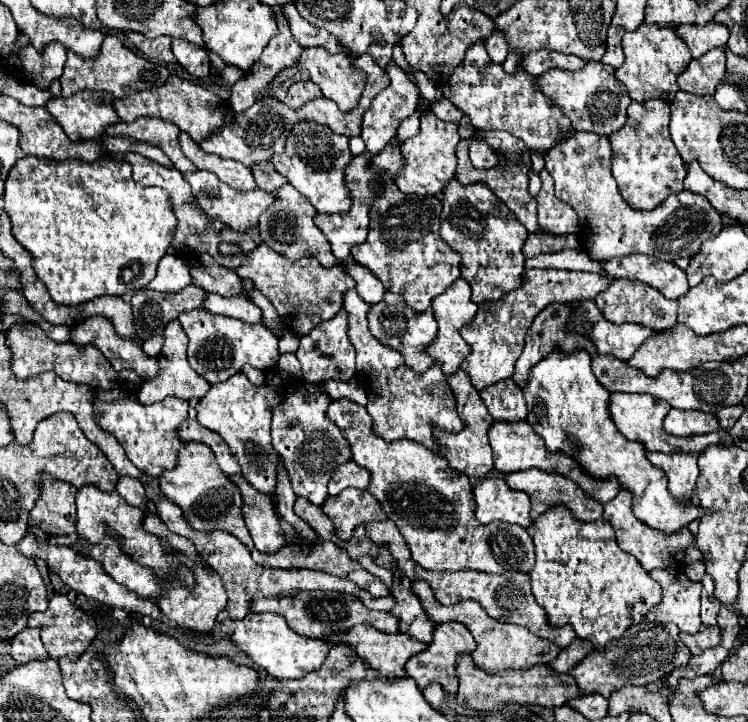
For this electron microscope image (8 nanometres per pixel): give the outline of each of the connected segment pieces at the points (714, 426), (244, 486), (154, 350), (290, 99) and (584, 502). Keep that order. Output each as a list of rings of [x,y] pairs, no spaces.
[[[670,409],[670,413],[664,419],[664,429],[670,435],[676,437],[692,437],[692,435],[704,435],[718,431],[718,421],[714,413],[704,411],[680,411]]]
[[[228,475],[242,493],[242,517],[254,541],[254,547],[260,553],[276,553],[284,547],[284,537],[280,533],[280,519],[272,505],[268,505],[268,497],[260,497],[248,481],[240,479],[240,475]]]
[[[154,335],[142,345],[142,350],[150,357],[157,357],[162,349],[164,339],[162,335]]]
[[[298,81],[294,83],[290,89],[288,89],[288,95],[284,99],[284,105],[288,105],[290,109],[300,109],[304,103],[312,101],[312,99],[318,99],[322,97],[322,91],[316,83],[312,81]]]
[[[526,469],[526,471],[518,471],[518,473],[508,473],[506,479],[510,489],[516,491],[524,491],[530,501],[532,501],[532,511],[530,511],[530,519],[536,521],[542,513],[546,513],[548,509],[552,509],[556,503],[564,505],[574,519],[580,521],[596,521],[602,517],[602,505],[598,501],[592,501],[590,497],[584,497],[584,491],[580,487],[576,487],[574,481],[568,481],[566,477],[552,477],[552,473],[540,473],[540,469]]]

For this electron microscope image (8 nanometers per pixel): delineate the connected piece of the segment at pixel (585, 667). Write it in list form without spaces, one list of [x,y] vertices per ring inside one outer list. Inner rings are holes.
[[[642,621],[636,627],[628,629],[618,639],[618,643],[614,643],[612,651],[590,653],[570,671],[570,675],[576,679],[576,685],[580,687],[580,695],[600,693],[602,697],[610,697],[612,691],[618,691],[626,685],[642,687],[660,677],[666,677],[672,673],[672,669],[684,667],[692,653],[688,653],[688,647],[680,641],[678,633],[678,627],[672,623]]]

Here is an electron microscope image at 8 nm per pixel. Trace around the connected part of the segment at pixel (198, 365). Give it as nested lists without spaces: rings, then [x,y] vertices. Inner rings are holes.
[[[192,309],[180,313],[178,321],[182,323],[190,345],[188,345],[188,363],[190,367],[202,375],[208,383],[220,383],[232,377],[236,371],[240,371],[242,365],[250,363],[252,367],[258,367],[262,371],[274,367],[278,363],[278,337],[272,337],[268,329],[262,325],[250,325],[232,317],[214,315],[206,309]]]

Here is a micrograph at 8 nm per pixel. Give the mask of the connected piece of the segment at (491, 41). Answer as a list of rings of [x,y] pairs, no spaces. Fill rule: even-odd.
[[[496,27],[494,33],[488,39],[484,39],[484,45],[486,45],[488,55],[492,57],[492,61],[496,61],[496,63],[502,65],[504,59],[506,59],[506,55],[508,55],[508,43],[506,43],[504,33]]]

